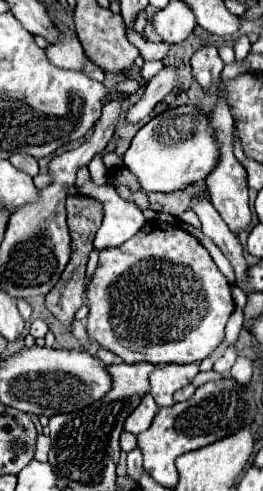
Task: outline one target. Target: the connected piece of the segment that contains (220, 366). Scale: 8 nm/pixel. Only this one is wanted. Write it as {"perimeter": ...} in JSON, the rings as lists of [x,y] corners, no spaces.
{"perimeter":[[[231,345],[231,347],[227,347],[227,351],[215,361],[215,367],[213,367],[213,369],[215,369],[217,373],[227,373],[227,371],[233,367],[233,363],[237,361],[237,357],[239,357],[239,355],[237,355],[237,349]]]}

